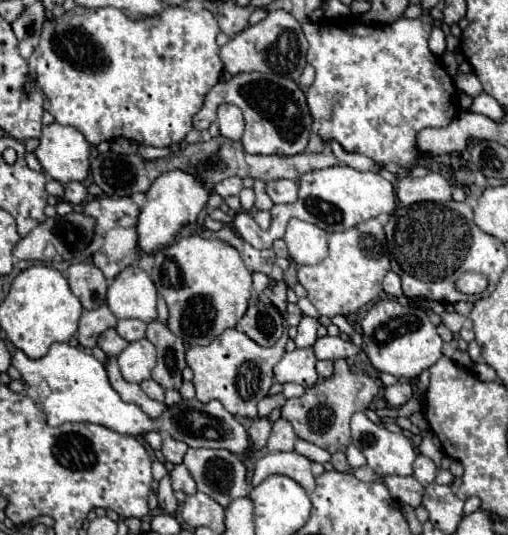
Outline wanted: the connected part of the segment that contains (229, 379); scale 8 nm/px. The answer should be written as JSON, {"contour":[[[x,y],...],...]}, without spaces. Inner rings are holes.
{"contour":[[[231,328],[217,336],[209,346],[193,346],[187,350],[187,364],[193,370],[197,400],[207,404],[219,400],[231,414],[257,418],[257,402],[267,396],[273,384],[273,366],[281,360],[285,342],[271,348],[255,344],[245,332]]]}

